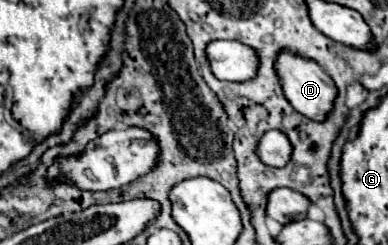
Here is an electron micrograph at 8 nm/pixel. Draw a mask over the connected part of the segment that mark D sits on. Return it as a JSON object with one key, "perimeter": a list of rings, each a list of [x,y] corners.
{"perimeter":[[[282,53],[276,63],[276,73],[280,77],[286,99],[292,103],[292,107],[296,111],[300,111],[304,117],[308,117],[312,121],[324,121],[328,117],[328,113],[334,107],[334,99],[338,95],[338,89],[334,85],[332,77],[326,75],[316,61],[308,61],[300,55],[294,55],[294,53]]]}

